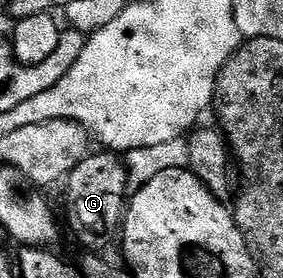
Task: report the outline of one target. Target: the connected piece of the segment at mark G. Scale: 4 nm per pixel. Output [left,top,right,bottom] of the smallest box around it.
[62,152,129,252]

